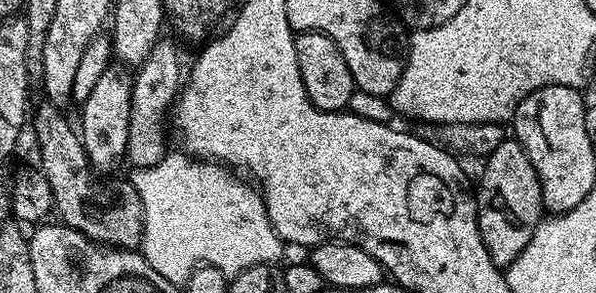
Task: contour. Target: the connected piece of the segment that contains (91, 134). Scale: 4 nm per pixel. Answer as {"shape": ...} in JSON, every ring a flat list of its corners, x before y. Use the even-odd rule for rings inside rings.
{"shape":[[109,66,101,73,93,93,89,93,81,105,83,116,77,122,78,133,85,145,87,162,96,172,115,171,127,159,132,82,132,72,126,66]]}

